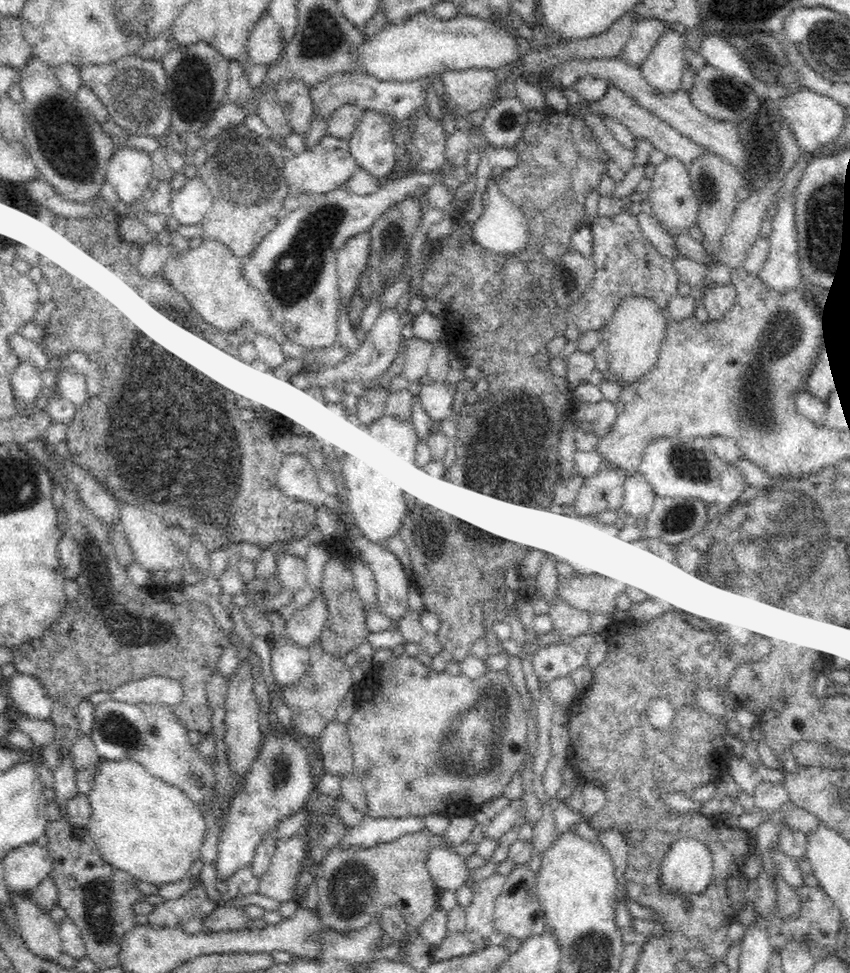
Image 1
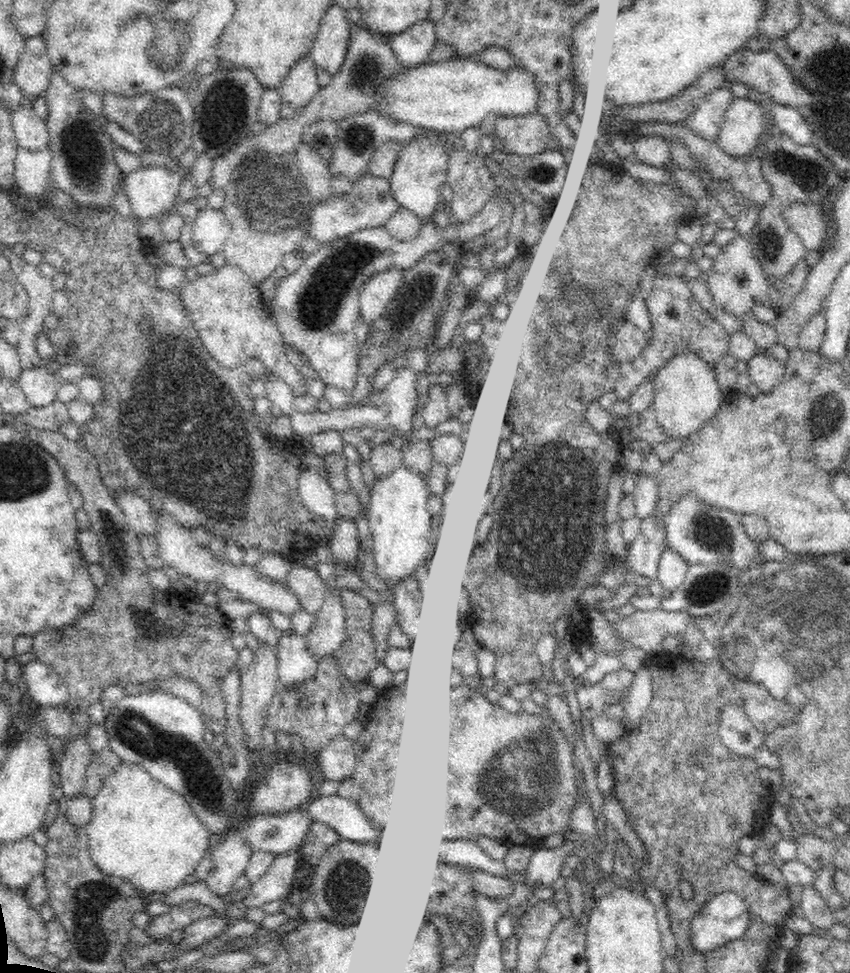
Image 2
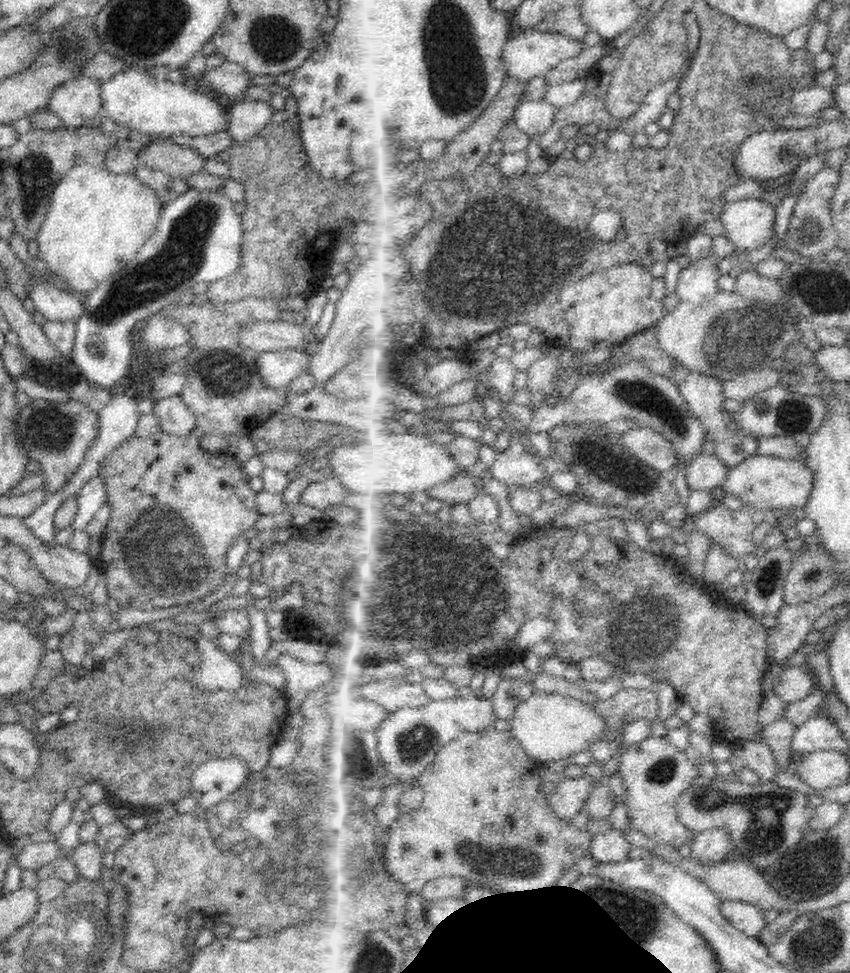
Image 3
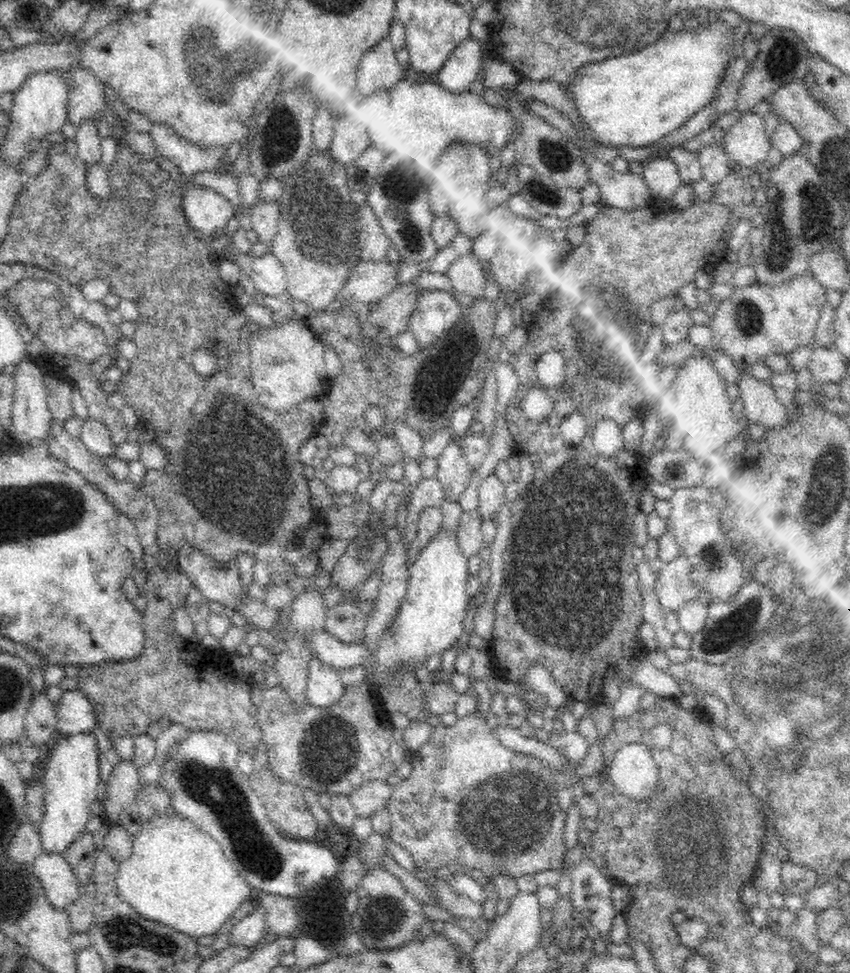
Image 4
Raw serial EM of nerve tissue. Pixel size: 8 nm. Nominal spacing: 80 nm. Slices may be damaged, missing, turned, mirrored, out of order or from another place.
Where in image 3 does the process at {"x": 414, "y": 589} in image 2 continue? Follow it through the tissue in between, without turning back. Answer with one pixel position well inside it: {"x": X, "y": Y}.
{"x": 319, "y": 494}

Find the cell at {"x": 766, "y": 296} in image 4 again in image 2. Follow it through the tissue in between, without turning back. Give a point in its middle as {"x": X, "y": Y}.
{"x": 738, "y": 284}

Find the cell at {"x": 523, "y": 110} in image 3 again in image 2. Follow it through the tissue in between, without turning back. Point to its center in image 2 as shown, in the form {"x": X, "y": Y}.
{"x": 40, "y": 389}

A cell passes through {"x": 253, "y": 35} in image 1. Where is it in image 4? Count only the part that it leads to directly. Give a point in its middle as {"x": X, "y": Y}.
{"x": 349, "y": 141}

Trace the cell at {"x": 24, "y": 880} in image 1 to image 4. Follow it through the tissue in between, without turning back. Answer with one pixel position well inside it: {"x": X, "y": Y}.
{"x": 52, "y": 869}

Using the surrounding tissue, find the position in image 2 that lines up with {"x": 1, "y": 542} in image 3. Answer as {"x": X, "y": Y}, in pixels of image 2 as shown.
{"x": 516, "y": 946}

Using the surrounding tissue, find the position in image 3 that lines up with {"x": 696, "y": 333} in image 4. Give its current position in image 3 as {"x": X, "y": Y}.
{"x": 638, "y": 725}

